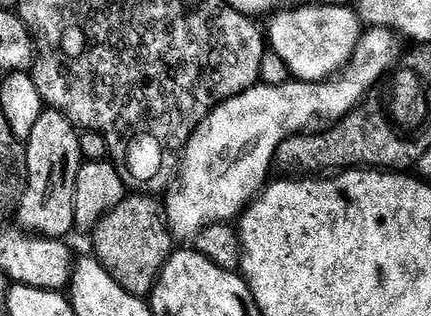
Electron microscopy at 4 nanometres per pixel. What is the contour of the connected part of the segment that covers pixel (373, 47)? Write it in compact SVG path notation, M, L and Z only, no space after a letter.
M367 29L360 34L359 44L355 46L355 51L351 55L351 59L348 60L346 64L341 68L341 70L332 75L328 79L320 79L315 83L304 83L302 81L290 81L291 83L266 83L266 81L260 82L254 87L250 87L247 91L243 91L237 97L232 99L225 100L224 103L219 104L217 110L212 111L208 115L207 120L204 121L200 127L196 128L194 132L186 140L187 148L184 149L183 155L181 151L181 163L183 159L183 176L179 179L179 187L183 192L179 195L179 200L176 201L175 207L167 207L165 214L167 217L167 222L174 234L187 235L187 237L194 236L195 232L203 226L204 223L215 223L218 221L231 221L236 218L244 210L245 204L252 200L260 191L260 189L268 182L269 176L267 174L271 171L271 162L276 162L277 152L279 146L285 140L288 139L290 135L298 135L300 133L306 132L307 127L315 118L327 119L326 121L338 121L343 118L344 115L347 115L349 112L354 109L354 107L359 106L364 99L368 98L374 92L375 88L380 86L381 80L396 66L395 58L398 57L399 51L395 48L395 42L397 42L396 36L392 32L384 31L382 29Z

